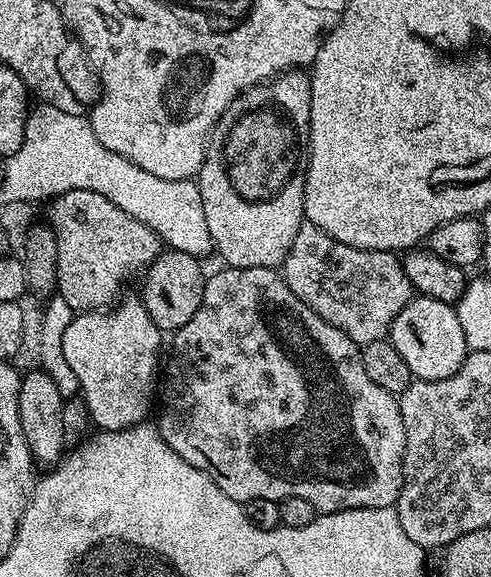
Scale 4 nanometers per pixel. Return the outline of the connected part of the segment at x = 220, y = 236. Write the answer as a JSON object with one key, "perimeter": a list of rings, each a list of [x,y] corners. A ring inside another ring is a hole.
{"perimeter":[[[290,70],[281,73],[265,83],[257,84],[245,91],[216,118],[212,125],[213,137],[208,137],[205,145],[205,161],[195,179],[203,198],[203,218],[207,218],[207,230],[213,239],[216,255],[225,259],[224,263],[231,268],[277,268],[285,263],[291,250],[291,242],[295,242],[295,234],[299,234],[299,226],[306,223],[305,218],[305,169],[309,151],[309,127],[311,126],[311,90],[309,76],[301,70]]]}

